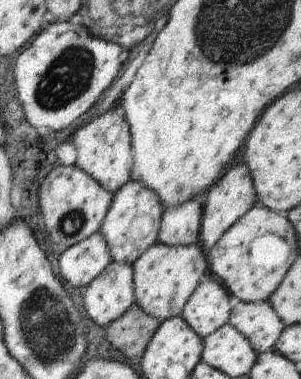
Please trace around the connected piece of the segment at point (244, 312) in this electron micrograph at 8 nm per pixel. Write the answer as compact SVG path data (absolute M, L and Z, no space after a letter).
M269 300L234 305L229 323L250 342L258 354L272 350L285 328Z

